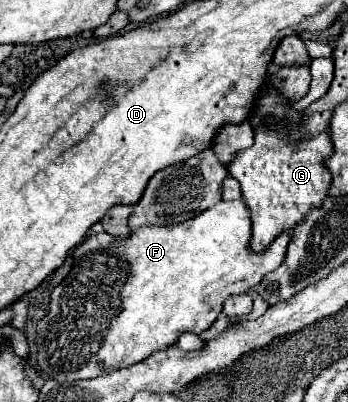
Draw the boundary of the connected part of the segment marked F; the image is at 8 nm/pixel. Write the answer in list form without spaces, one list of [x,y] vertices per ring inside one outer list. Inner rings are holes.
[[[243,199],[221,201],[215,207],[209,207],[201,215],[195,215],[193,219],[183,221],[183,223],[165,225],[165,227],[137,227],[137,229],[131,231],[131,235],[127,239],[113,237],[113,235],[109,235],[105,231],[89,235],[87,239],[83,239],[75,247],[73,267],[71,267],[69,275],[53,289],[53,293],[51,293],[51,311],[39,321],[39,327],[37,327],[37,365],[39,365],[39,369],[43,373],[47,373],[49,377],[53,377],[53,379],[63,379],[63,377],[73,377],[75,381],[77,379],[93,379],[93,377],[99,377],[99,375],[105,375],[105,373],[135,365],[137,361],[147,359],[153,351],[175,345],[175,341],[177,341],[177,337],[181,333],[201,333],[201,331],[209,329],[211,323],[217,319],[217,315],[223,311],[223,301],[227,297],[253,291],[257,287],[257,283],[263,279],[265,273],[275,271],[283,263],[289,241],[291,241],[291,231],[281,231],[267,251],[259,251],[259,253],[251,251],[251,247],[249,247],[249,243],[251,243],[251,213],[249,213],[247,205],[243,203]]]

